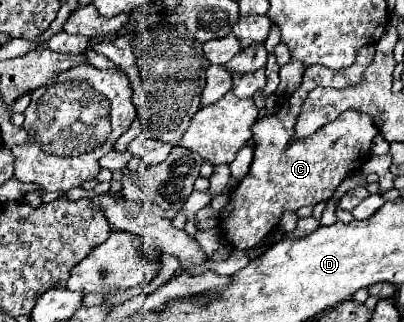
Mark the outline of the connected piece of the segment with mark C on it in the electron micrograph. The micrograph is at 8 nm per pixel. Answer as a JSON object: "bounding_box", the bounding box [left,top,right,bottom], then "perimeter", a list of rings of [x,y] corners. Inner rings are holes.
{"bounding_box":[222,45,378,249],"perimeter":[[[374,45],[362,47],[354,65],[348,69],[328,69],[322,65],[310,65],[304,71],[300,87],[286,97],[278,111],[264,115],[250,129],[254,135],[254,161],[248,175],[238,183],[230,195],[230,211],[222,219],[222,229],[226,241],[236,249],[250,249],[258,245],[280,221],[284,211],[298,211],[304,205],[316,205],[328,201],[340,181],[354,171],[360,171],[366,159],[370,159],[370,145],[378,133],[372,117],[368,113],[348,109],[336,121],[324,125],[314,135],[306,139],[294,139],[294,123],[302,105],[302,99],[318,85],[326,87],[350,87],[364,79],[366,67],[374,59]]]}

